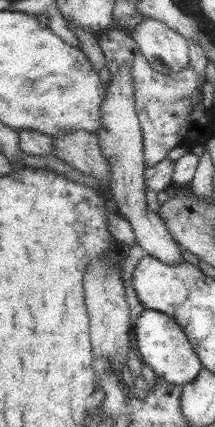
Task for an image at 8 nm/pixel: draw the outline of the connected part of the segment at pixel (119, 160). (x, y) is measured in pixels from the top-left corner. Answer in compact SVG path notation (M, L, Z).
M130 62L122 64L118 72L112 75L110 84L106 88L102 113L102 124L94 133L98 135L98 145L102 155L108 159L110 165L110 192L118 207L118 213L128 219L134 231L136 242L142 247L144 254L156 257L167 265L180 264L185 261L182 257L180 244L175 241L171 232L166 228L162 218L146 206L146 190L144 173L146 165L143 155L143 132L139 125L139 118L135 111L134 88Z

